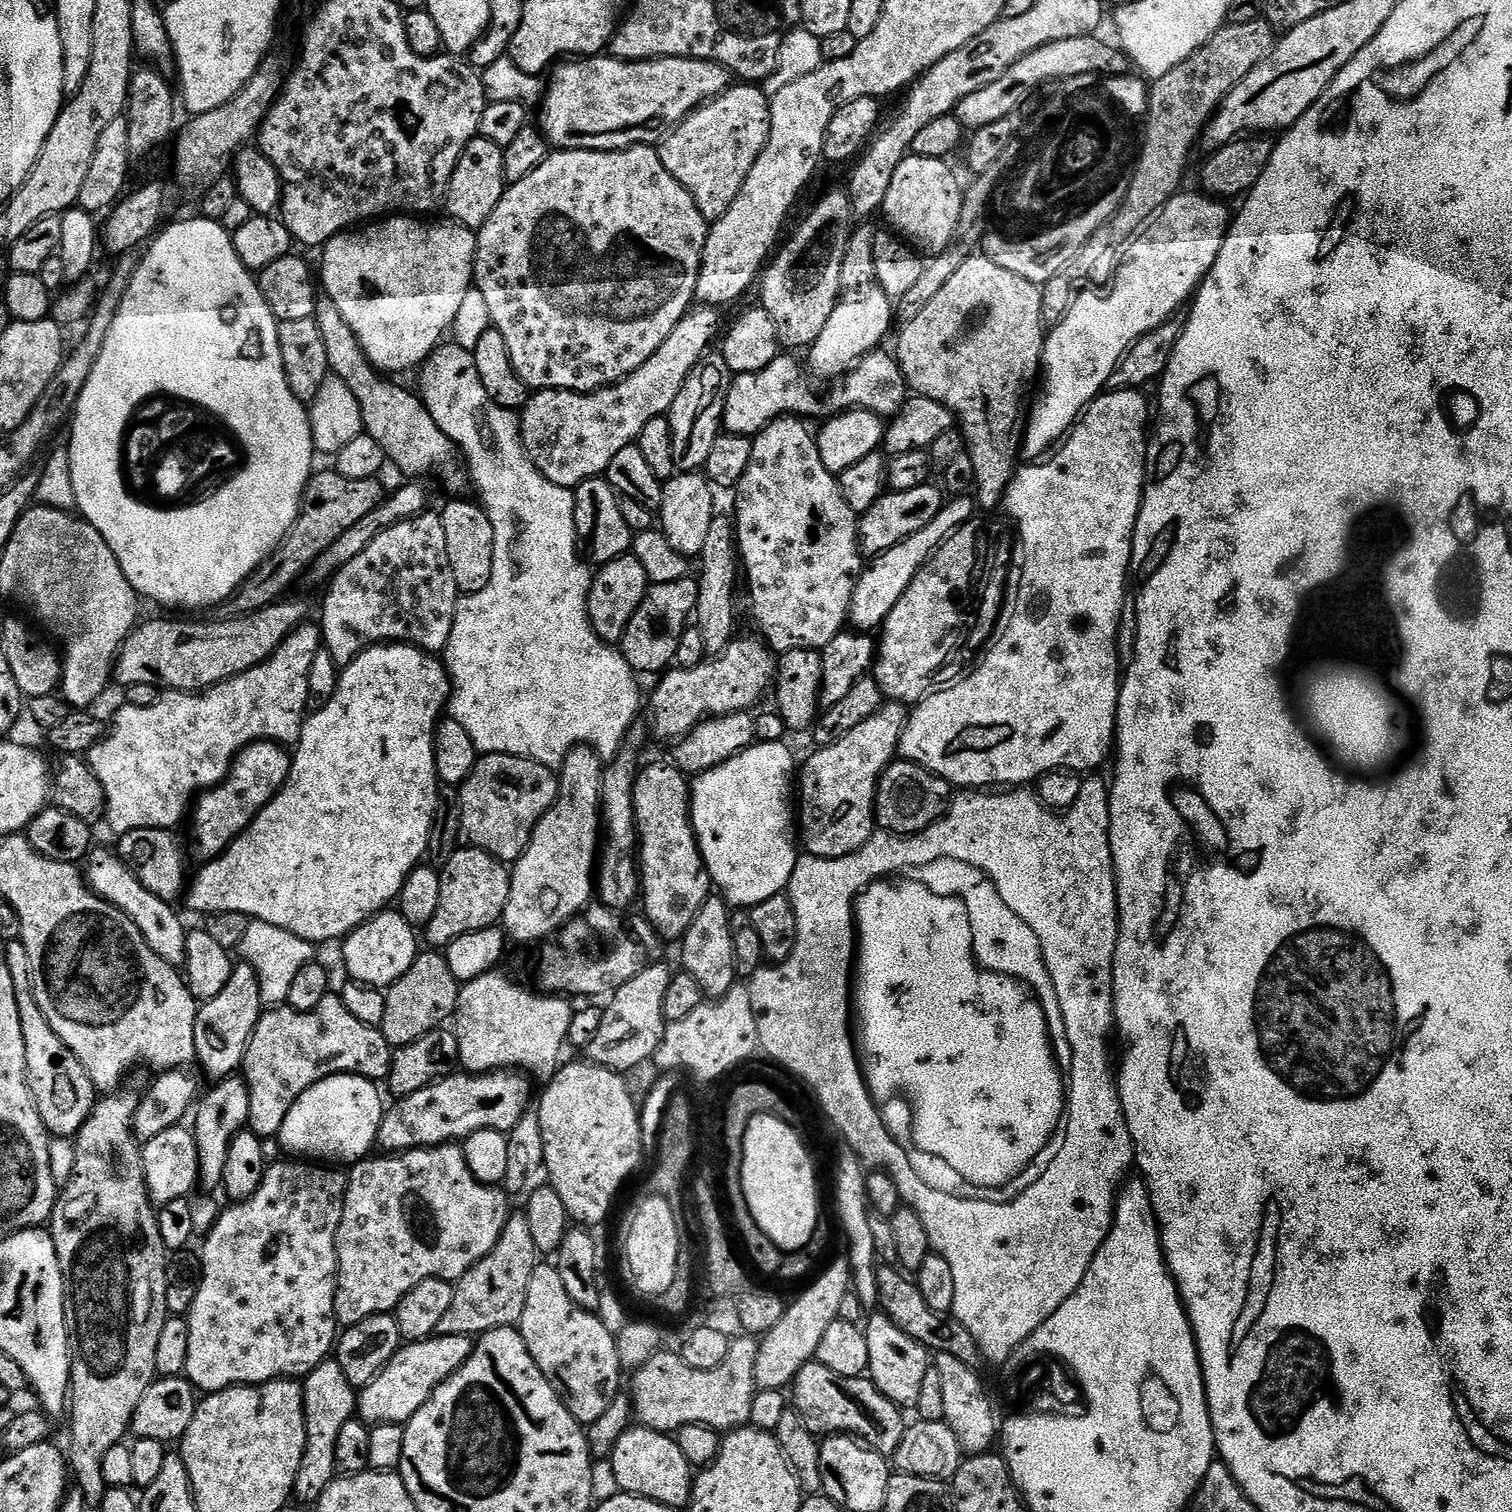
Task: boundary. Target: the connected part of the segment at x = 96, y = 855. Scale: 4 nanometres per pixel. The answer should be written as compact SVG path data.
M99 848L89 852L86 857L88 887L97 896L101 896L106 902L110 902L115 908L122 910L122 914L131 918L134 926L138 926L138 930L142 930L142 938L146 938L146 946L150 946L150 950L154 950L154 954L158 954L158 958L162 958L162 962L166 962L174 969L183 969L189 929L184 928L179 914L172 909L175 907L169 901L150 894L150 890L146 890L146 886L142 886L142 882L138 882L138 878L134 878L132 871L125 866L124 861L115 851L107 852L106 849Z

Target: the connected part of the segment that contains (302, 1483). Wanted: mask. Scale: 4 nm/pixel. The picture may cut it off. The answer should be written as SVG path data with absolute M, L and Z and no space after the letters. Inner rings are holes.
M329 1358L322 1361L303 1381L304 1417L306 1418L306 1450L302 1454L302 1466L298 1466L298 1478L292 1491L295 1499L304 1504L315 1505L322 1498L326 1486L337 1479L334 1450L338 1447L338 1434L345 1422L350 1422L358 1412L358 1392L342 1366Z

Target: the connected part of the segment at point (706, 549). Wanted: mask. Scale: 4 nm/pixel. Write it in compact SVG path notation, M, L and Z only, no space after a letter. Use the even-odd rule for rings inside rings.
M720 514L713 515L710 522L710 531L706 534L706 542L702 546L698 557L700 563L700 576L698 575L698 602L694 613L695 627L700 629L702 642L706 642L708 656L713 657L722 650L726 650L728 643L734 639L732 632L736 628L736 572L738 576L738 545L736 530L731 519L728 520Z

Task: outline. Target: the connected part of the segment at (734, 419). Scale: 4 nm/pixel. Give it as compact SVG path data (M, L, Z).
M795 355L777 356L766 370L754 374L736 376L728 388L728 397L724 403L723 427L739 436L755 437L772 420L779 416L798 416L809 418L820 412L820 400L808 389L808 380L804 377L805 369L795 360Z

